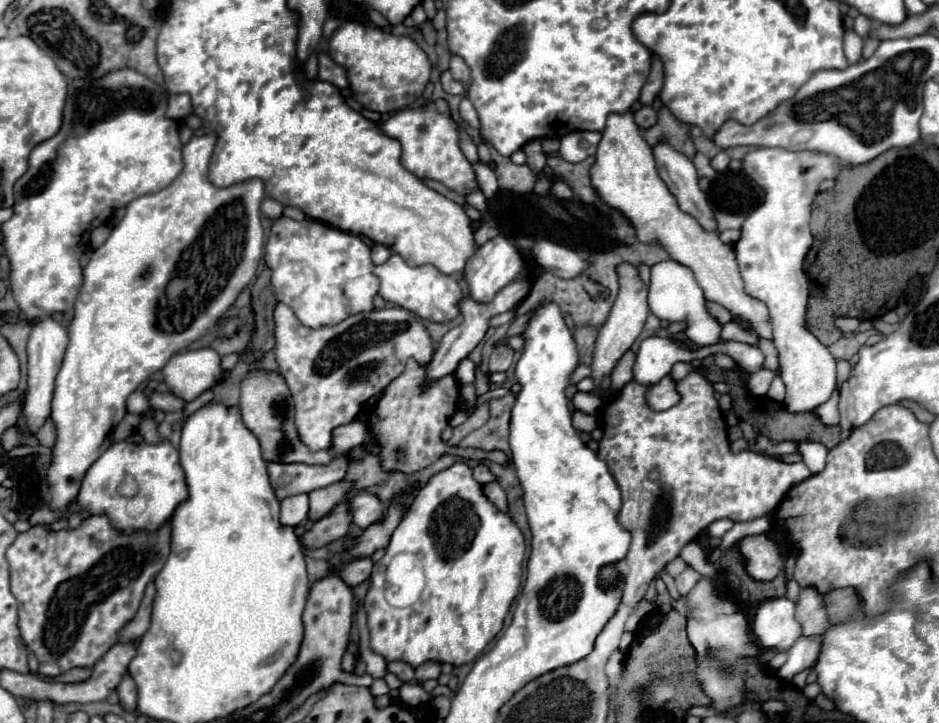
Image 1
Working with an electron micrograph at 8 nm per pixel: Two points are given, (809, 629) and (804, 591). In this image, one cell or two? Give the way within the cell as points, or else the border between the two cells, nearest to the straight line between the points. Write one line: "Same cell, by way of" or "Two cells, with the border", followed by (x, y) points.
Same cell, by way of (806, 610)

